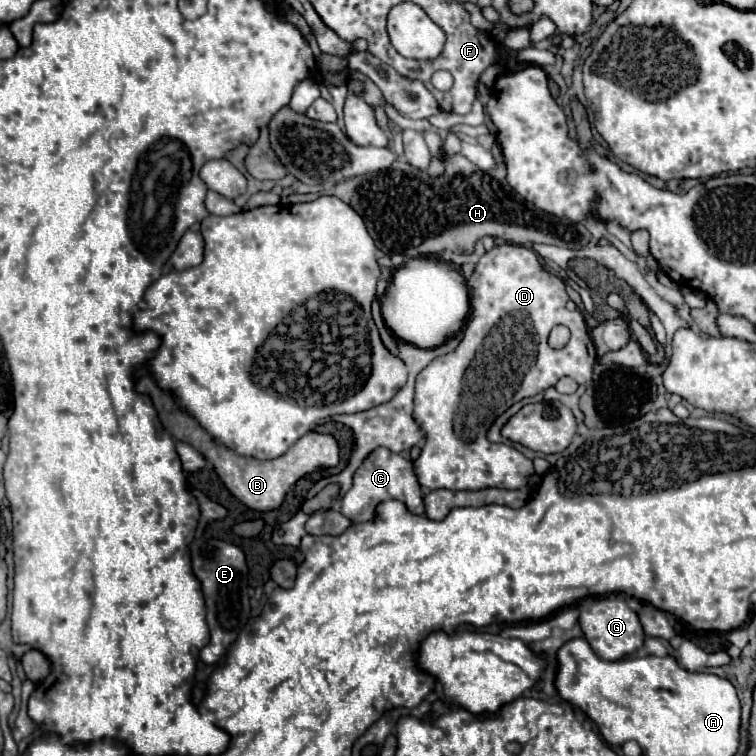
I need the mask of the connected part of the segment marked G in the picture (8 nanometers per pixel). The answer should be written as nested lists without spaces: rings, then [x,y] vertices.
[[[618,594],[595,596],[580,602],[580,628],[592,650],[602,660],[620,660],[622,656],[636,652],[644,642],[644,632],[636,612],[630,610],[625,599]]]

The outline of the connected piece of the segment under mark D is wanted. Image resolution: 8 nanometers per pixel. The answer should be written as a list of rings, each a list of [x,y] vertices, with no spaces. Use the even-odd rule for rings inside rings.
[[[498,244],[488,250],[474,268],[474,274],[468,278],[470,288],[470,304],[472,318],[464,330],[464,338],[460,346],[444,356],[438,356],[430,366],[426,366],[416,378],[416,398],[414,398],[414,418],[420,428],[426,432],[426,442],[420,458],[414,462],[416,474],[422,486],[436,490],[482,490],[482,488],[506,488],[520,490],[526,488],[528,478],[534,474],[534,464],[530,458],[518,452],[513,446],[492,443],[486,438],[486,432],[494,418],[498,418],[504,410],[516,404],[522,398],[544,392],[554,386],[562,376],[574,378],[578,384],[588,384],[592,380],[592,368],[596,364],[594,342],[588,334],[582,312],[570,312],[566,302],[570,300],[566,294],[564,282],[546,272],[534,250],[518,244]],[[502,320],[508,320],[508,328],[494,328]],[[564,324],[570,328],[572,338],[566,348],[550,350],[548,334],[554,326]],[[492,330],[498,332],[500,340],[490,340]]]

